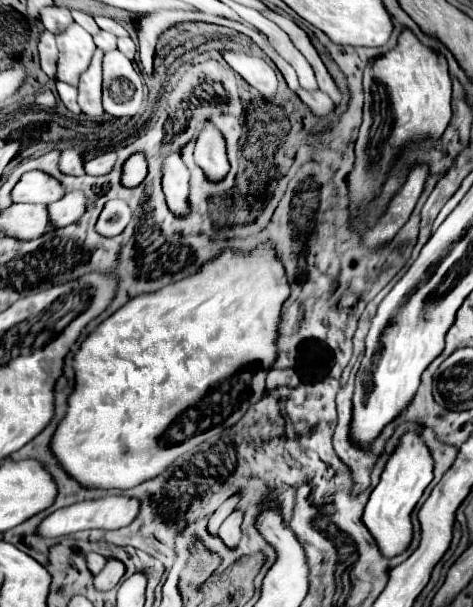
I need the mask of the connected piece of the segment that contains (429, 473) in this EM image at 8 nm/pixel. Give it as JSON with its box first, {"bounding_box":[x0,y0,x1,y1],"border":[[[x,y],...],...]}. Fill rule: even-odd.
{"bounding_box":[363,433,433,557],"border":[[[405,433],[395,447],[393,455],[389,457],[379,485],[373,489],[365,513],[363,513],[363,523],[375,537],[379,549],[383,551],[385,557],[395,557],[401,551],[407,549],[411,543],[413,535],[413,525],[411,525],[411,511],[415,509],[417,501],[421,499],[425,487],[433,479],[433,459],[431,453],[427,451],[427,445],[423,443],[423,437],[419,433]]]}

